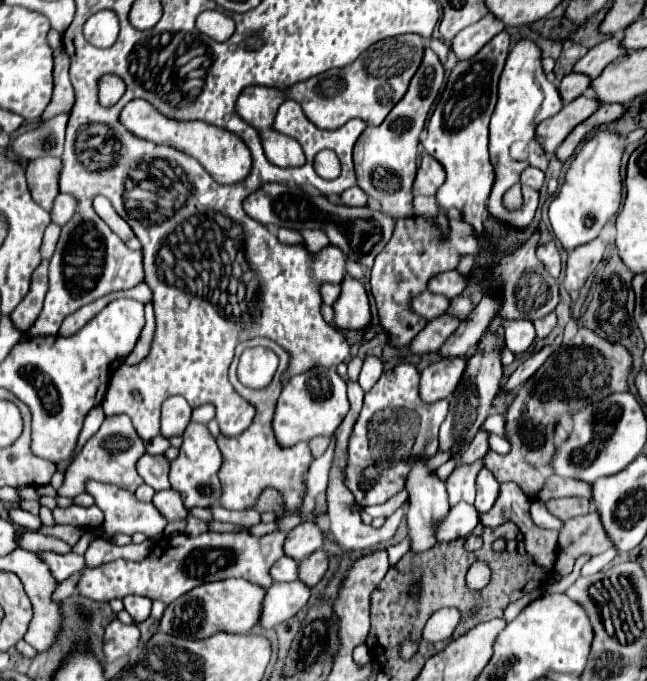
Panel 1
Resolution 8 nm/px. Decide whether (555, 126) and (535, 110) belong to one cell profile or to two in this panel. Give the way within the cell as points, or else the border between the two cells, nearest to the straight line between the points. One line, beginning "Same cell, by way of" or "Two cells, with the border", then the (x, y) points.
Two cells, with the border (550, 158), (546, 155), (544, 148), (538, 143), (535, 130), (542, 121), (556, 115), (562, 109), (563, 104)

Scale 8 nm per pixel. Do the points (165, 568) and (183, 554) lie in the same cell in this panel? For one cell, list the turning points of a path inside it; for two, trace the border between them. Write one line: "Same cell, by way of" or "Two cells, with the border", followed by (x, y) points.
Same cell, by way of (176, 564)

